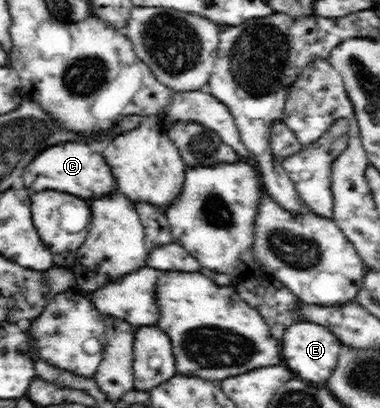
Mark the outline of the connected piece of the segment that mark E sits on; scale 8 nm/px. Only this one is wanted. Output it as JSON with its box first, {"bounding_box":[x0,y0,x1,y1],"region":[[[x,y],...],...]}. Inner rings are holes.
{"bounding_box":[282,321,345,385],"region":[[[306,321],[293,324],[286,329],[282,338],[282,348],[286,348],[286,352],[282,352],[283,364],[296,374],[296,378],[308,382],[312,380],[311,384],[318,382],[317,385],[324,385],[331,378],[338,356],[342,354],[345,346],[328,327]]]}

